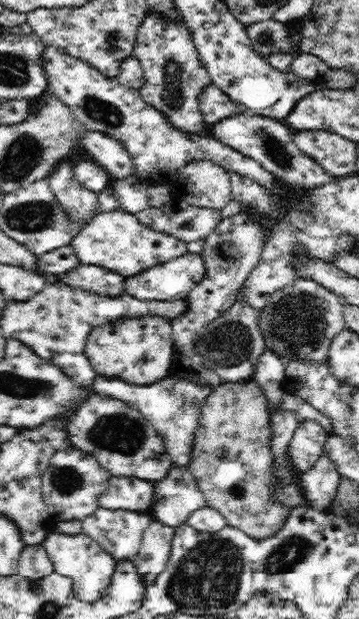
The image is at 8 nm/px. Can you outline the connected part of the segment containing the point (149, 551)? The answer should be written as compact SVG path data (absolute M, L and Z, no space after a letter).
M154 520L145 530L139 552L131 558L131 561L142 576L142 583L147 587L155 582L160 572L165 570L174 534L173 527Z

